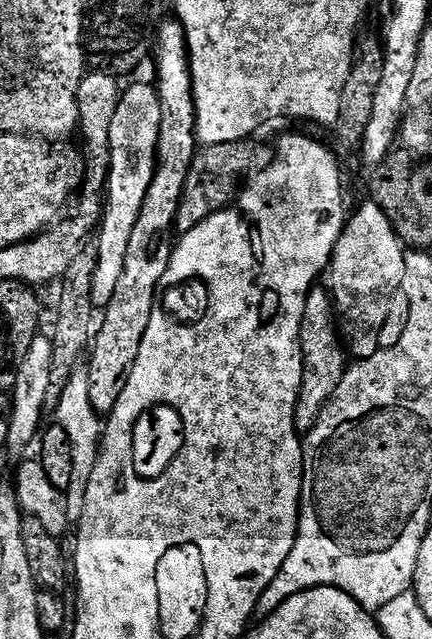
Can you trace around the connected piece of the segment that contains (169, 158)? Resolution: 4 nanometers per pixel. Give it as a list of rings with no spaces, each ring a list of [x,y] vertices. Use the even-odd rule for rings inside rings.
[[[176,21],[165,23],[161,27],[161,32],[157,35],[157,87],[155,83],[155,94],[161,103],[161,120],[159,121],[159,141],[155,148],[155,170],[152,172],[149,180],[149,188],[145,191],[145,199],[141,202],[141,211],[137,215],[135,223],[135,230],[131,233],[131,241],[127,243],[127,253],[123,261],[123,274],[119,276],[119,281],[115,285],[115,293],[111,296],[109,304],[103,308],[103,315],[105,320],[100,320],[99,330],[96,332],[95,338],[91,343],[91,350],[87,355],[87,364],[89,363],[89,399],[87,399],[88,406],[94,407],[97,414],[105,417],[109,412],[115,409],[115,405],[119,401],[119,397],[125,388],[125,382],[129,379],[131,369],[135,365],[135,361],[139,357],[139,345],[143,345],[143,333],[147,333],[147,325],[151,321],[151,313],[155,304],[158,302],[159,296],[157,290],[159,289],[159,281],[163,281],[163,273],[167,273],[167,265],[173,256],[173,249],[175,246],[175,224],[177,221],[177,214],[179,213],[179,201],[183,197],[183,191],[187,185],[187,175],[193,164],[193,158],[196,157],[199,144],[197,142],[197,118],[195,117],[195,97],[193,96],[193,82],[191,81],[191,73],[189,72],[189,50],[187,49],[187,37],[185,31],[181,28],[181,24]]]

